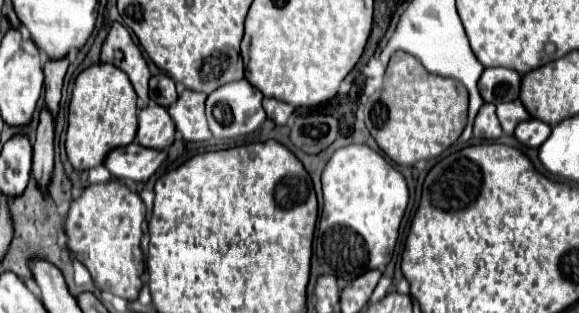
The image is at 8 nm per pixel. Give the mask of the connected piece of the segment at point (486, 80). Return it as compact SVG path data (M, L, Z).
M485 68L479 78L479 92L485 102L513 102L519 96L521 76L511 68Z

